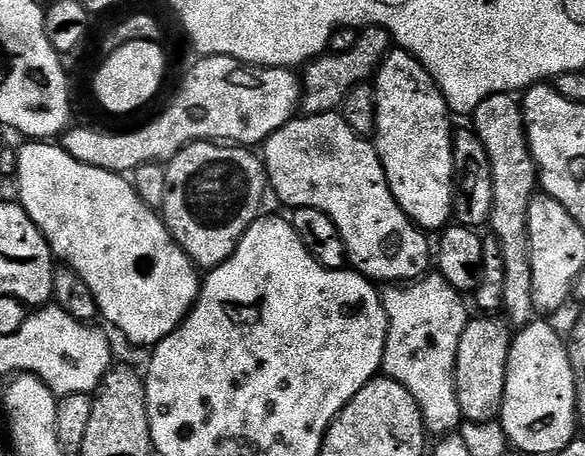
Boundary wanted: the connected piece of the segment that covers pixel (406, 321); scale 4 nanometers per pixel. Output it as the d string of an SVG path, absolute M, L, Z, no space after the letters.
M427 274L421 280L383 287L380 295L388 318L382 372L391 380L400 382L400 386L404 386L404 390L416 398L416 406L420 406L422 420L431 437L441 438L457 433L463 419L460 398L456 398L456 354L460 337L472 319L471 313L466 313L463 293L457 292L442 276Z

